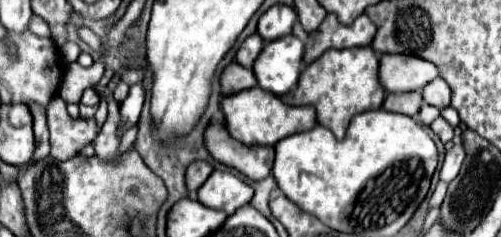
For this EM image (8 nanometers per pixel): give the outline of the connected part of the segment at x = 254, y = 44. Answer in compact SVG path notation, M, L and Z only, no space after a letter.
M251 34L249 38L245 38L245 42L241 44L239 52L237 52L237 62L245 68L251 68L259 56L259 52L263 50L263 38L259 34Z

